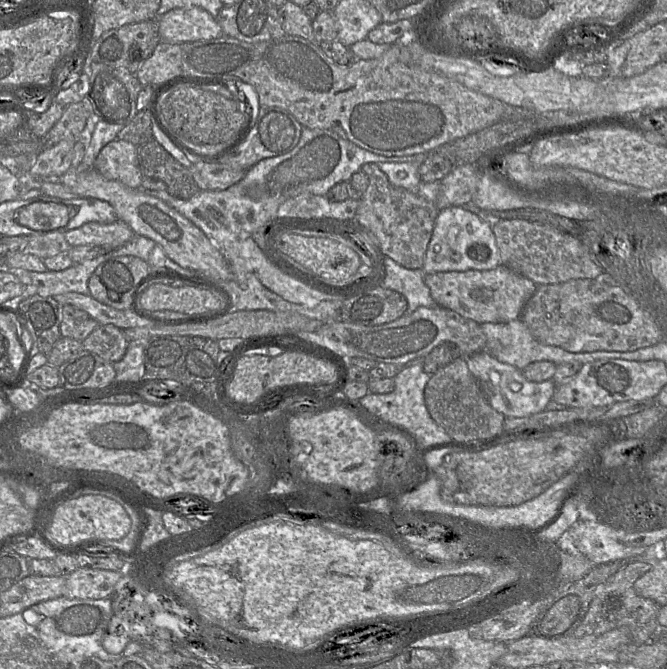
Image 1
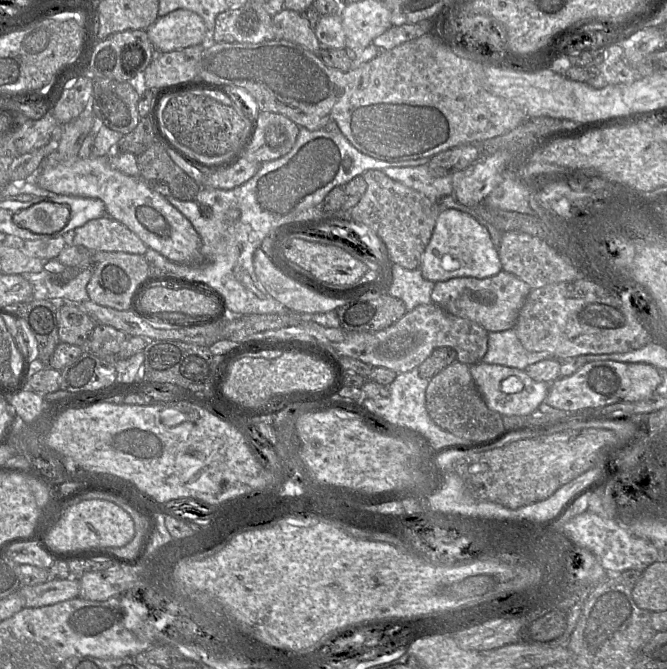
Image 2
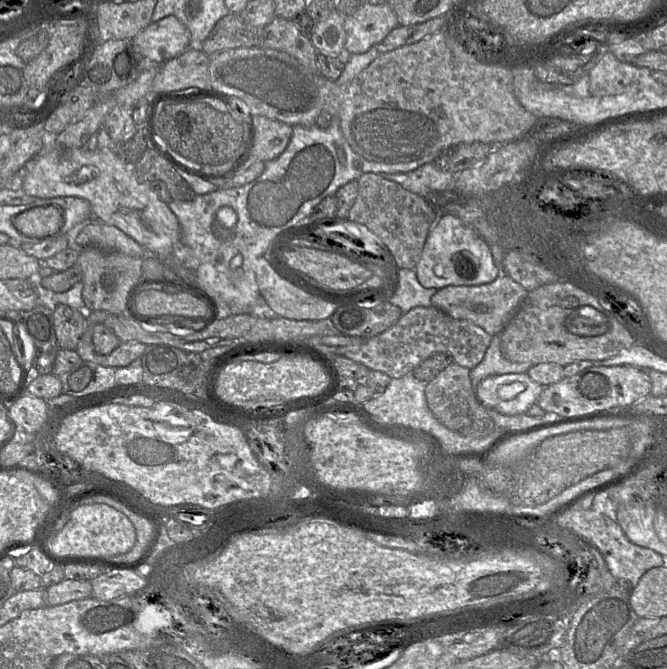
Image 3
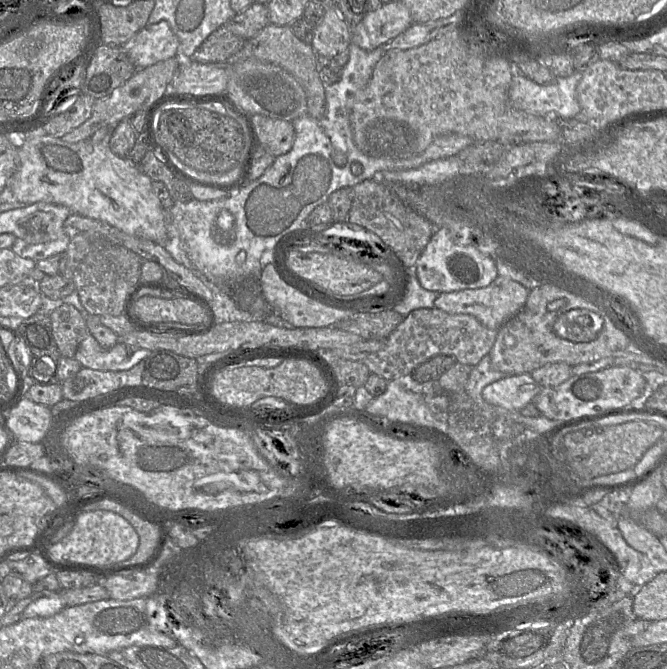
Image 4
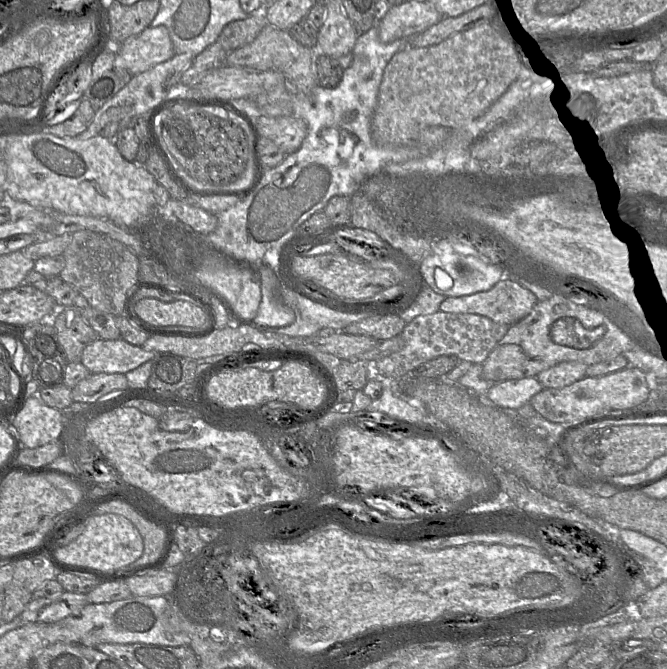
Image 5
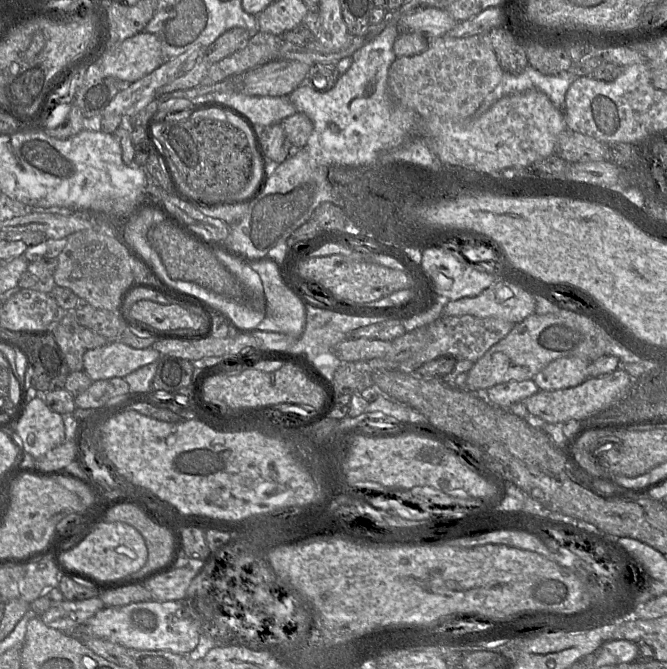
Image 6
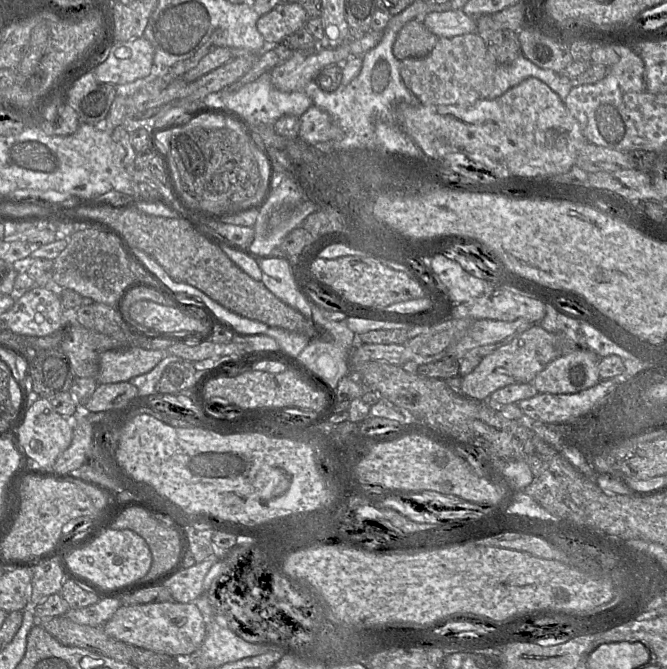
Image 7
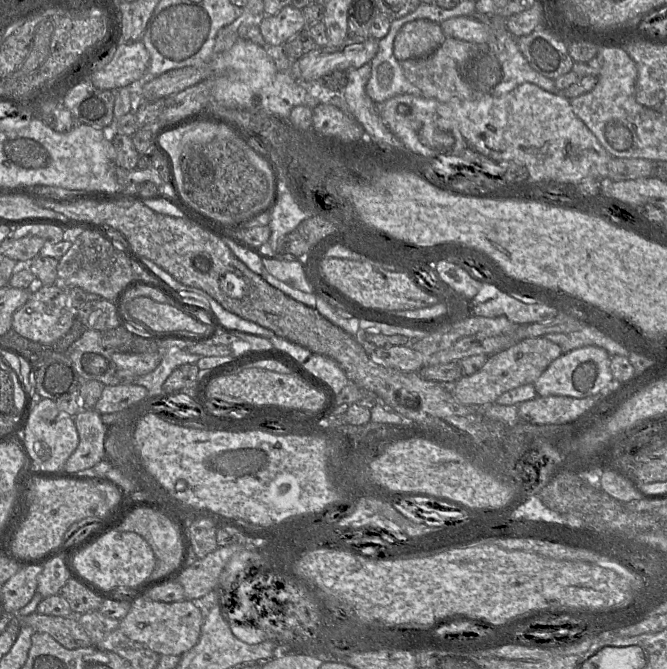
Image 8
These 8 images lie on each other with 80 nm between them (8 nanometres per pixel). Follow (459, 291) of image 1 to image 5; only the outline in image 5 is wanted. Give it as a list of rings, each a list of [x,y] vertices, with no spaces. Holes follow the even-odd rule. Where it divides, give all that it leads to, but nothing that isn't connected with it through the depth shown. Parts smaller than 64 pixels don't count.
[[[502,279],[490,290],[460,297],[446,297],[439,311],[477,314],[505,325],[526,317],[538,302],[536,296],[520,284]]]

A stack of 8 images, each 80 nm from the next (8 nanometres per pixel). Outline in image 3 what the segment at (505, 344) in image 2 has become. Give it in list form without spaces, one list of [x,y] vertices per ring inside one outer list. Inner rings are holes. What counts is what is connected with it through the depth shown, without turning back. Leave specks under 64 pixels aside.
[[[492,336],[491,343],[482,361],[470,370],[470,380],[475,391],[477,385],[489,376],[510,373],[527,373],[536,364],[516,363],[506,359],[500,348],[500,336]]]

